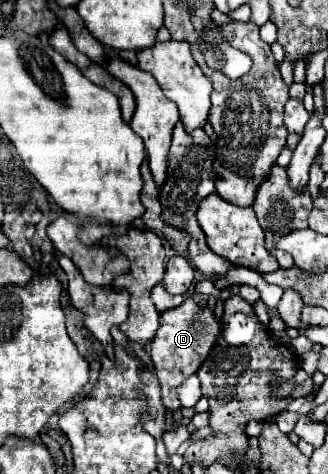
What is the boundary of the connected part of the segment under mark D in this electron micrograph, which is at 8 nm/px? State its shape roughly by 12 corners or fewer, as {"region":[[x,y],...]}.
{"region":[[189,295],[163,311],[147,347],[163,405],[199,371],[221,337],[209,305]]}

